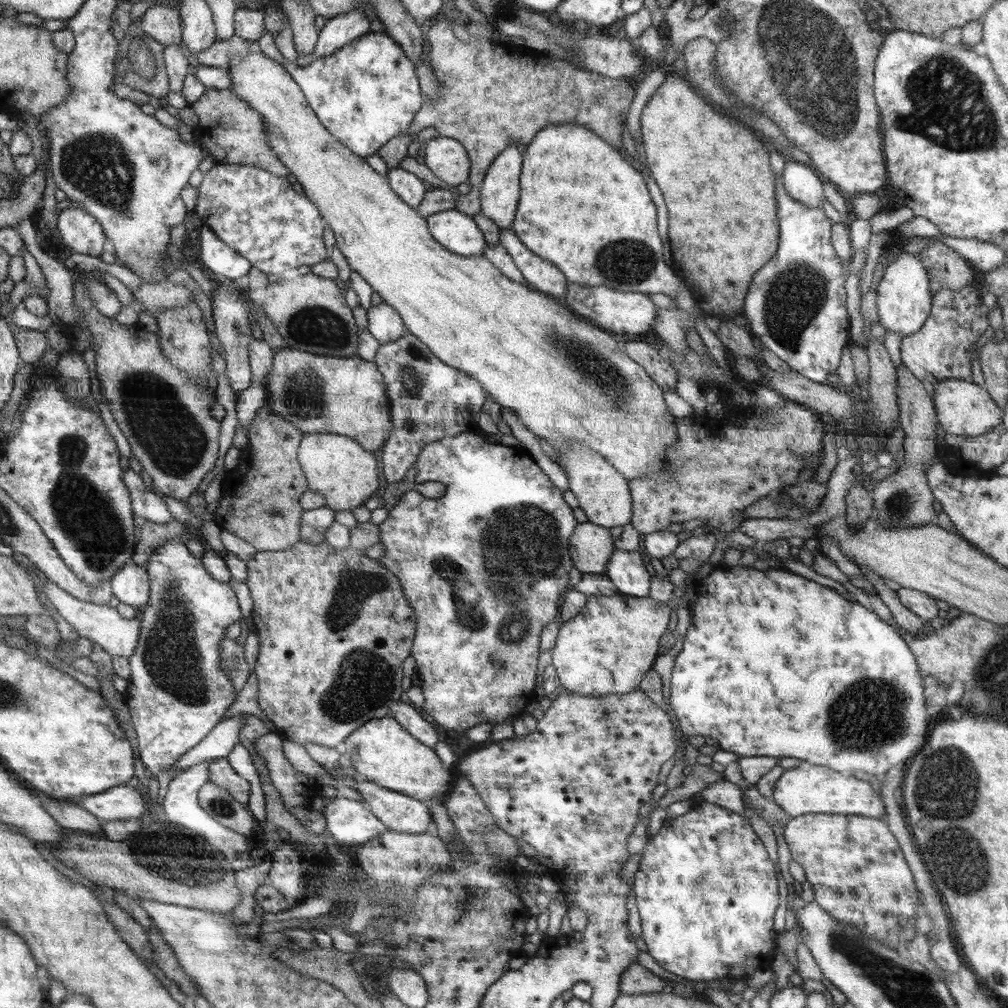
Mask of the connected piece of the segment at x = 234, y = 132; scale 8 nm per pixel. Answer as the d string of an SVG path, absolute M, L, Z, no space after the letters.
M206 89L205 93L190 105L196 116L198 125L193 128L194 142L201 143L210 149L217 164L234 164L260 167L261 170L286 178L288 168L269 148L266 128L258 111L252 109L246 101L240 99L230 89Z

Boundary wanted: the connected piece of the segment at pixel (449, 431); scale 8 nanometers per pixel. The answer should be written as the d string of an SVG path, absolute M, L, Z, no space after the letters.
M406 330L398 340L381 344L375 359L381 374L385 376L386 387L393 416L393 432L390 433L384 448L380 450L387 484L400 482L406 472L414 466L418 455L426 444L442 440L446 436L458 436L462 432L479 432L479 414L485 412L486 390L482 384L468 373L444 364L417 336Z

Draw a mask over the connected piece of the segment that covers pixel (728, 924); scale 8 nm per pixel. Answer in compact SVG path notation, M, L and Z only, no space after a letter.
M703 801L701 806L696 806L690 812L665 821L658 833L648 840L638 868L639 871L634 874L632 886L641 918L641 937L647 944L647 952L664 970L682 976L687 980L704 982L724 977L746 979L753 976L757 970L772 969L772 960L775 959L774 950L776 950L776 944L774 944L776 932L772 930L772 920L774 920L774 912L778 908L778 878L774 876L777 870L774 870L772 860L768 860L768 852L766 852L764 844L754 834L754 830L750 828L746 818L742 818L740 814L734 814L734 812L722 808L722 806Z

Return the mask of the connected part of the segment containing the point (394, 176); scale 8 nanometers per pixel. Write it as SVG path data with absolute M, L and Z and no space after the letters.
M399 167L389 170L387 179L392 184L394 192L410 207L417 209L421 206L427 194L424 180L417 178L412 172Z

